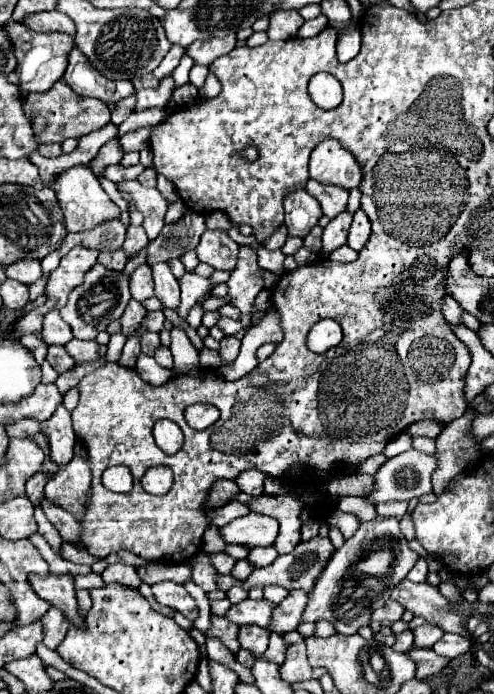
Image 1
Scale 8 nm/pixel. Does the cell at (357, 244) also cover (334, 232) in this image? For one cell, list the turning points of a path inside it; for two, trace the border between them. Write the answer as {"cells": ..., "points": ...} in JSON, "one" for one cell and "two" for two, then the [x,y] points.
{"cells":"two","points":[[347,245],[350,226],[353,222],[353,214]]}

